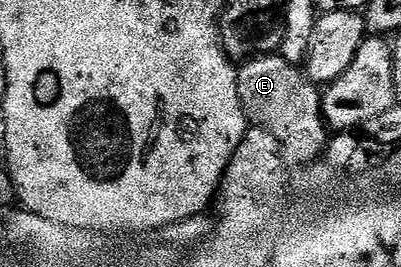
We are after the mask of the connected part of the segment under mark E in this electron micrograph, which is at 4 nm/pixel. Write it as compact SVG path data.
M279 54L254 56L252 60L244 61L237 68L237 89L246 117L254 125L275 134L286 165L310 164L312 160L317 159L325 151L325 145L329 143L331 136L321 115L322 93L319 91L318 85L314 84L298 65L287 62Z

